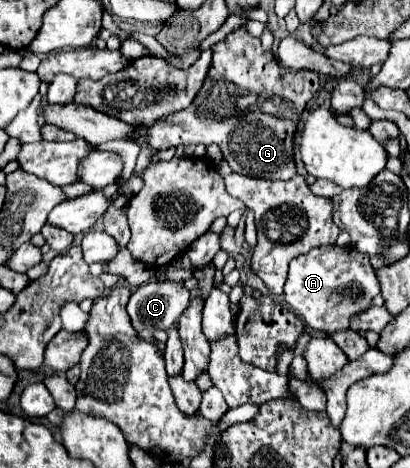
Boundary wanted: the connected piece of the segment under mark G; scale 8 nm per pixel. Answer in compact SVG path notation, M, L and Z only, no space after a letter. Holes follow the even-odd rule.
M243 27L231 31L221 43L213 45L213 63L205 85L197 93L197 99L183 111L157 121L147 129L147 135L139 135L137 143L143 145L133 177L141 177L141 171L149 167L149 157L155 149L177 147L179 143L203 143L219 145L223 159L235 173L259 179L283 179L289 181L295 173L295 131L303 117L307 103L319 91L319 75L313 71L287 71L279 65L273 53L263 51L261 41L251 37ZM245 99L255 99L255 107ZM225 109L243 109L235 117L225 117Z

